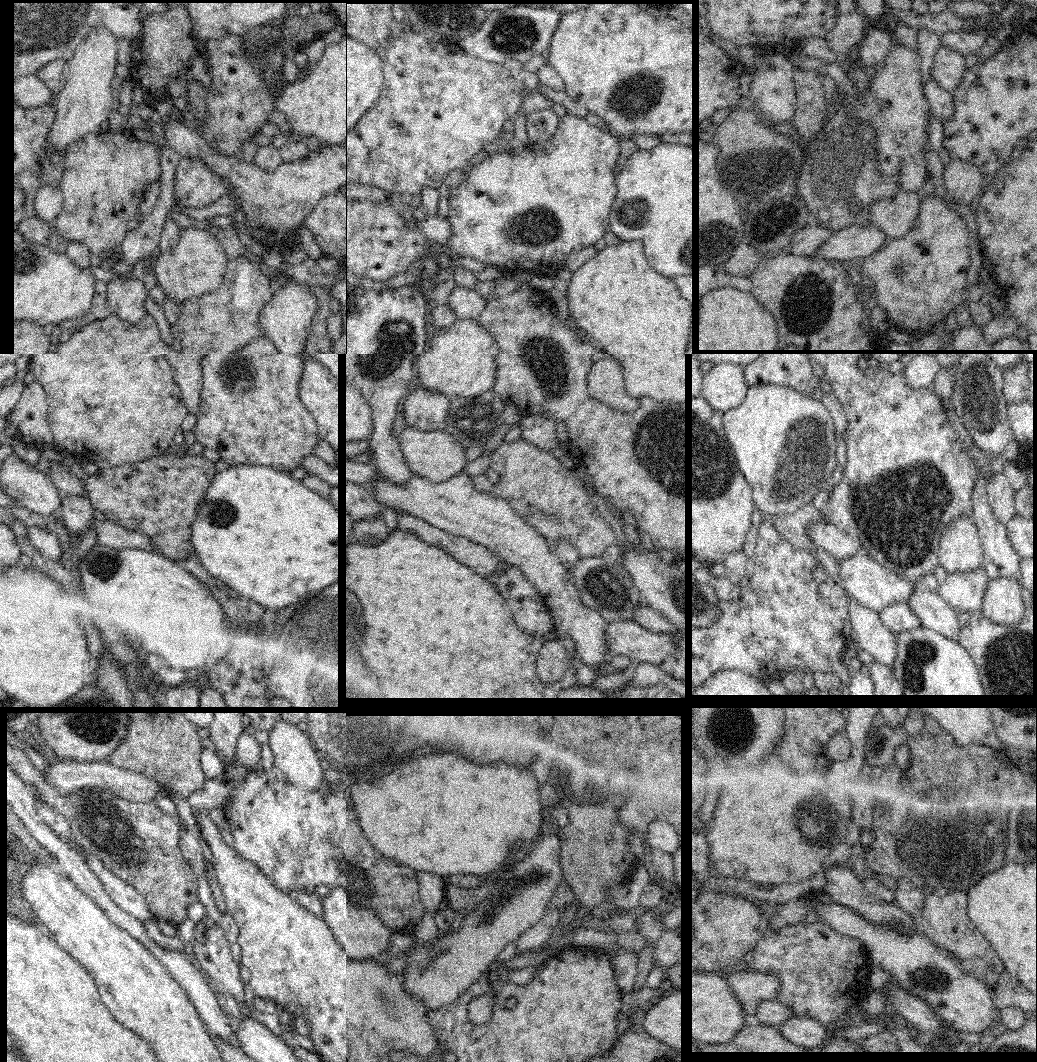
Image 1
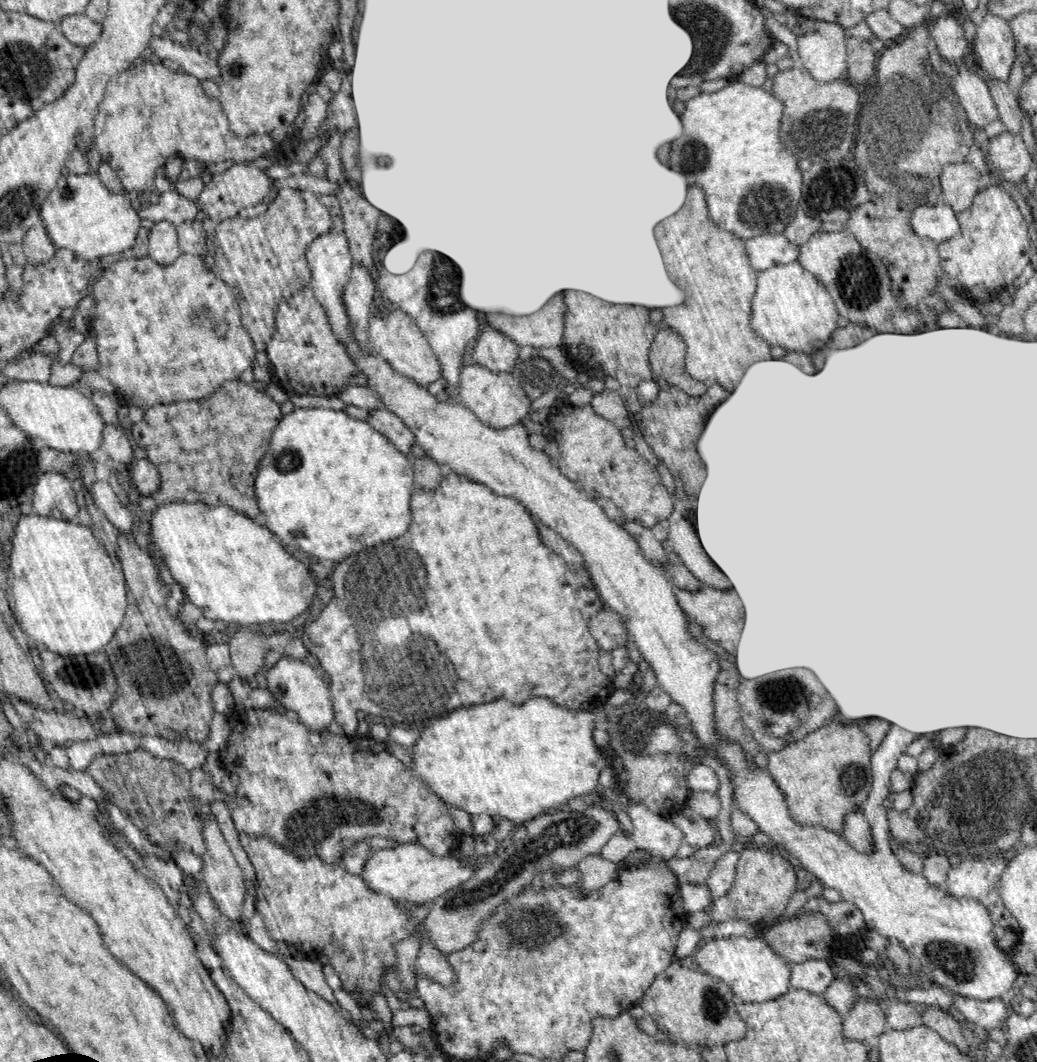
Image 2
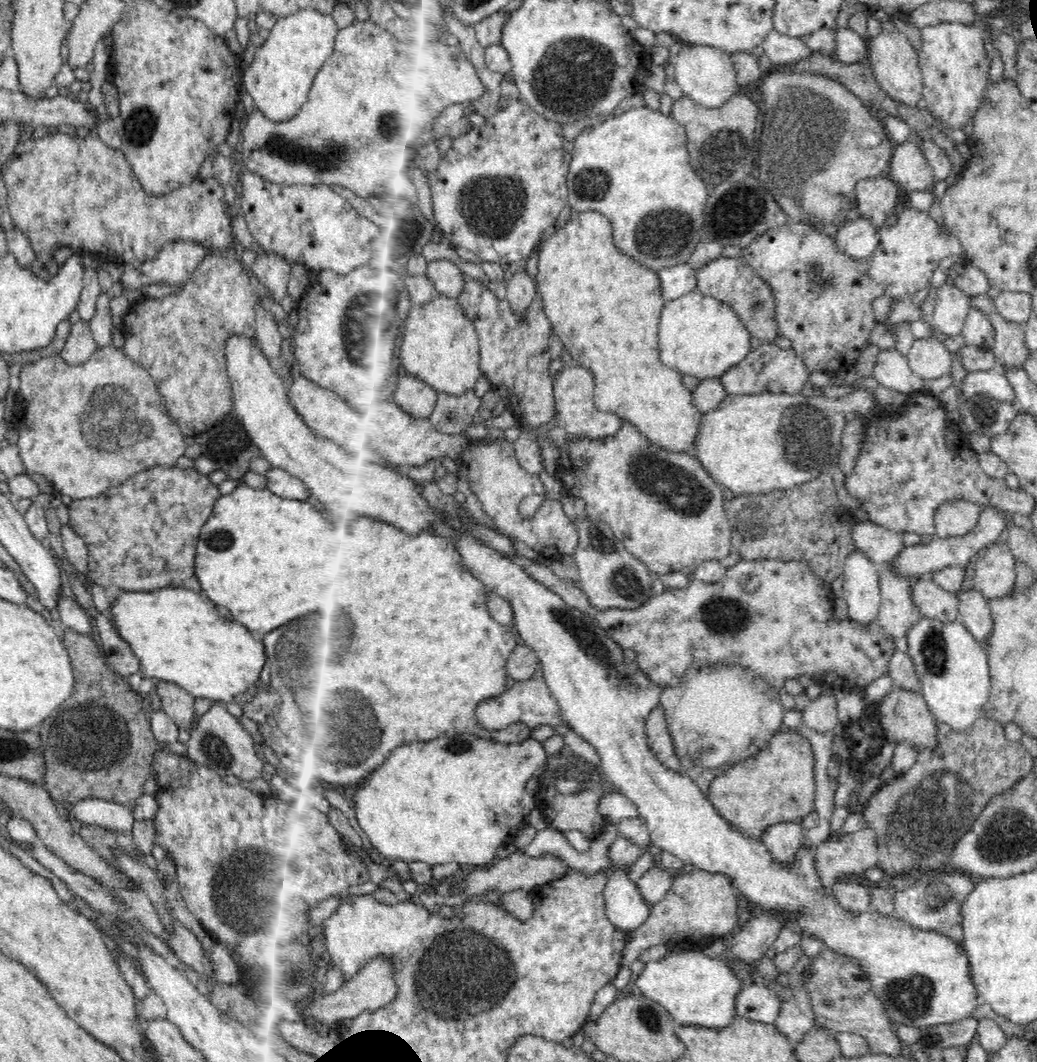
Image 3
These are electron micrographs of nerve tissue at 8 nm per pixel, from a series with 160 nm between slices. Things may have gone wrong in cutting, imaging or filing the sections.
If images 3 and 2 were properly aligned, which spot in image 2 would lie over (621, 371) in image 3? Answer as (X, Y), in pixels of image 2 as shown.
(728, 336)

